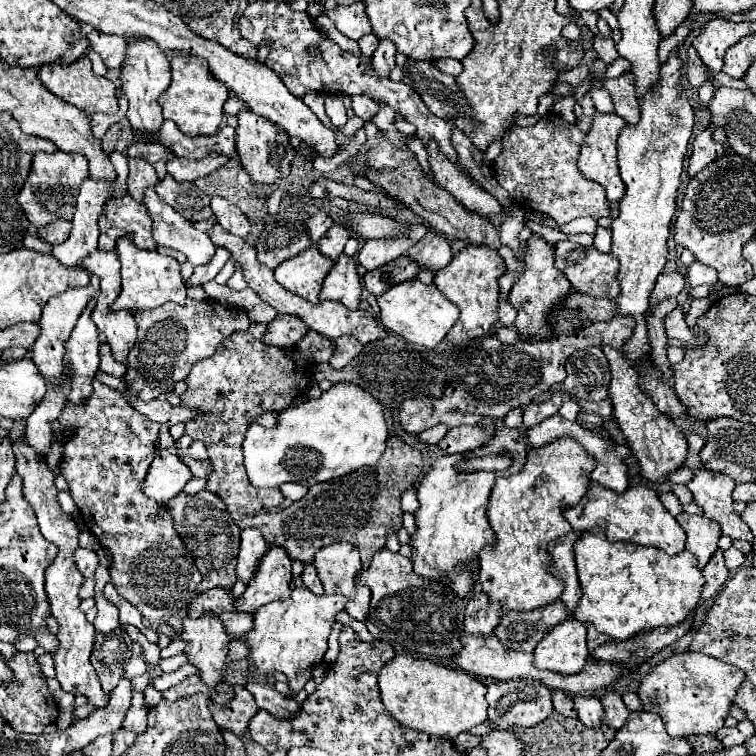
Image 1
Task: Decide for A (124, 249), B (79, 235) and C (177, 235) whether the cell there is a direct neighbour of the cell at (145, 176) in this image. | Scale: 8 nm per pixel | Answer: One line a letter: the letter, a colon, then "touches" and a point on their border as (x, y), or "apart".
A: apart
B: touches (128, 174)
C: touches (144, 193)

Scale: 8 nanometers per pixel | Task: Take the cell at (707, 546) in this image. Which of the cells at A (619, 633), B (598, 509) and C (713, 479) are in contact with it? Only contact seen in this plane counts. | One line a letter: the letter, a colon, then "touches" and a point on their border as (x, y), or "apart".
A: touches (694, 558)
B: touches (683, 531)
C: touches (714, 521)

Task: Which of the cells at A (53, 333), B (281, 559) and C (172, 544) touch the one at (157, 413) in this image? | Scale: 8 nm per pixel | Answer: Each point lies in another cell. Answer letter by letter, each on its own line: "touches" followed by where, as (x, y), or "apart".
A: apart
B: apart
C: touches (139, 411)

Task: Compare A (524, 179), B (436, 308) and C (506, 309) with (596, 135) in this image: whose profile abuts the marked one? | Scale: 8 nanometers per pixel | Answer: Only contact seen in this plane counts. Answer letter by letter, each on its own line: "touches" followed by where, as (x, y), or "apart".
A: touches (585, 175)
B: apart
C: apart

